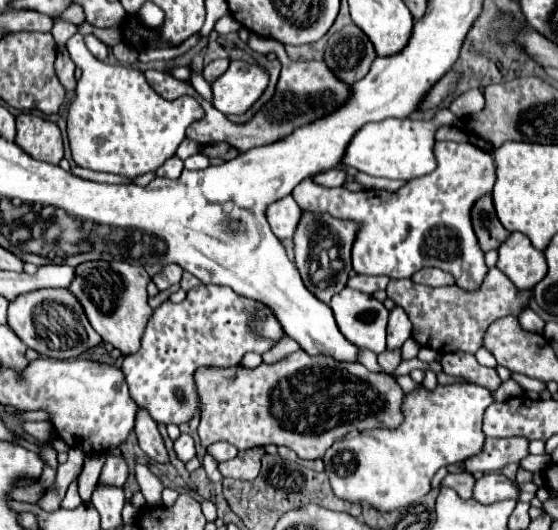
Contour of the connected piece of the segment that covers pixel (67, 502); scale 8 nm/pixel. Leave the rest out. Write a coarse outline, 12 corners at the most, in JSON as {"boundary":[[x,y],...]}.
{"boundary":[[77,482],[67,490],[61,508],[77,508],[81,504]]}

